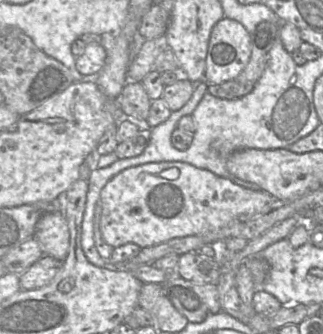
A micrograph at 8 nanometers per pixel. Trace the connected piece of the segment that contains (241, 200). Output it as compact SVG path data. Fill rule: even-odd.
M145 163L121 171L102 188L100 231L104 241L114 248L134 243L142 249L173 238L220 229L240 216L259 213L273 200L263 190L242 187L188 163ZM169 168L179 170L177 179L168 180L160 176L160 172Z

